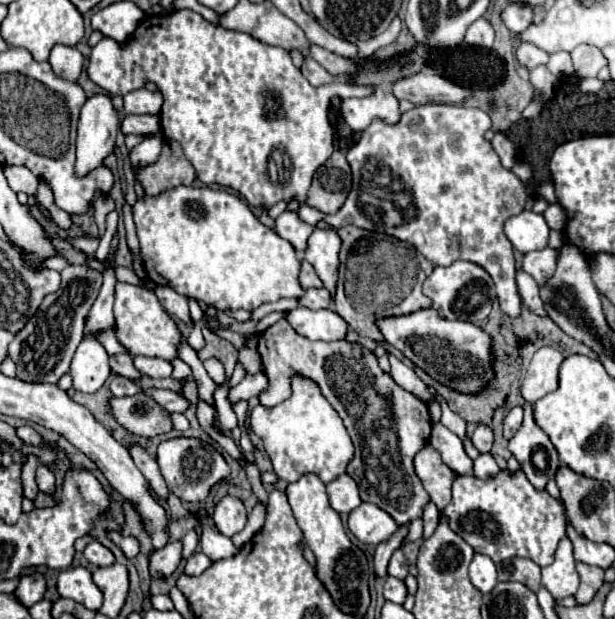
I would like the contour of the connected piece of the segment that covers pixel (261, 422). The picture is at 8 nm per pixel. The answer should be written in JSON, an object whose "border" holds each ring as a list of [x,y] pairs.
{"border":[[[292,377],[292,397],[280,405],[272,409],[254,407],[250,429],[262,439],[274,463],[274,473],[288,483],[298,481],[304,473],[316,473],[324,483],[334,481],[348,471],[348,461],[354,457],[354,445],[342,419],[324,399],[318,385],[306,377]]]}

